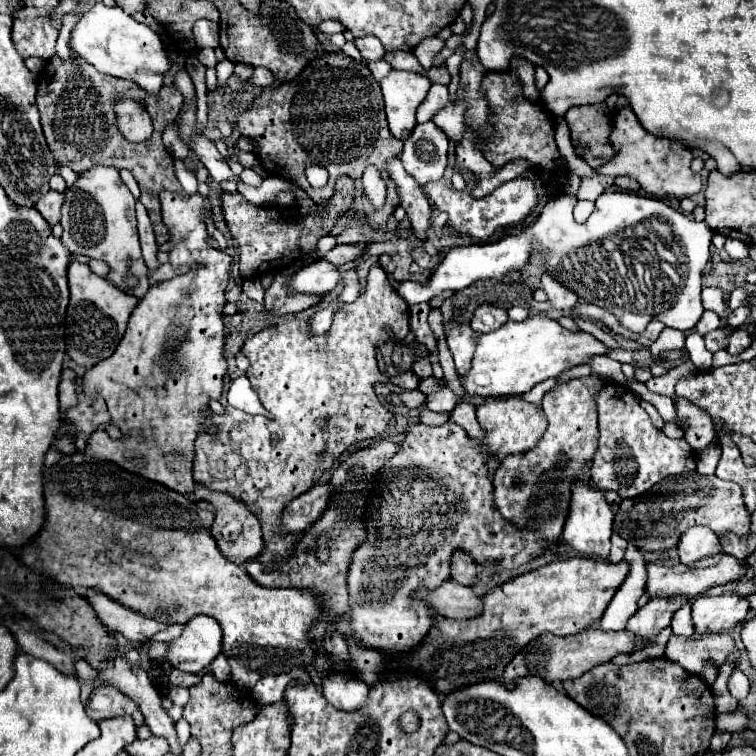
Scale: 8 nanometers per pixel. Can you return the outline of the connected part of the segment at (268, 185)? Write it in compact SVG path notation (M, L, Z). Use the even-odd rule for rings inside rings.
M266 178L260 186L248 186L244 182L238 182L238 192L256 206L272 206L276 204L276 194L280 190L292 190L288 180L282 178Z

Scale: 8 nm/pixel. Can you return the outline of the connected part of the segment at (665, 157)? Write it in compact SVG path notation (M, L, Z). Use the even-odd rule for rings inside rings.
M620 108L614 112L612 118L612 132L610 132L610 142L614 146L614 158L594 170L594 176L582 178L580 190L576 192L578 200L596 200L602 192L606 192L610 186L614 186L616 176L630 176L640 182L640 186L652 194L652 196L674 196L674 198L690 198L700 192L702 188L702 178L700 174L694 174L690 170L692 162L692 152L690 148L672 142L668 138L658 138L654 134L648 134L638 118L632 114L632 108Z

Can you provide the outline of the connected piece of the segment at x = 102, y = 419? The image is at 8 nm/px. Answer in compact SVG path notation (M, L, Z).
M78 384L78 406L68 410L68 420L76 426L78 434L76 434L76 446L82 452L86 448L86 442L90 438L90 434L98 428L98 426L106 426L108 434L112 438L120 438L124 436L116 426L112 426L110 422L110 414L106 410L106 404L102 402L102 398L92 400L82 392L82 384Z

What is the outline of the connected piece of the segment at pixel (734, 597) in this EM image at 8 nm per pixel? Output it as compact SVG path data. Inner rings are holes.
M736 592L720 596L700 596L692 602L692 620L696 634L712 634L734 628L746 618L748 600Z

